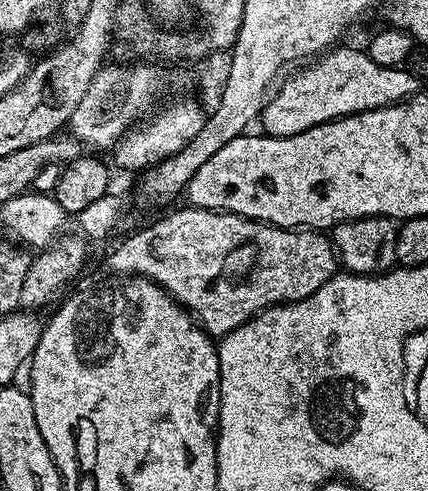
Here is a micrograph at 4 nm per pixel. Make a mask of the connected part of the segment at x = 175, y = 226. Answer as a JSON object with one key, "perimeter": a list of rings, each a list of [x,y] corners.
{"perimeter":[[[183,206],[177,212],[153,222],[149,228],[128,236],[108,256],[108,268],[117,277],[144,276],[192,313],[193,320],[213,338],[223,338],[252,316],[276,304],[291,304],[314,295],[331,276],[337,275],[338,261],[332,241],[320,230],[278,228],[261,224],[232,212]]]}

